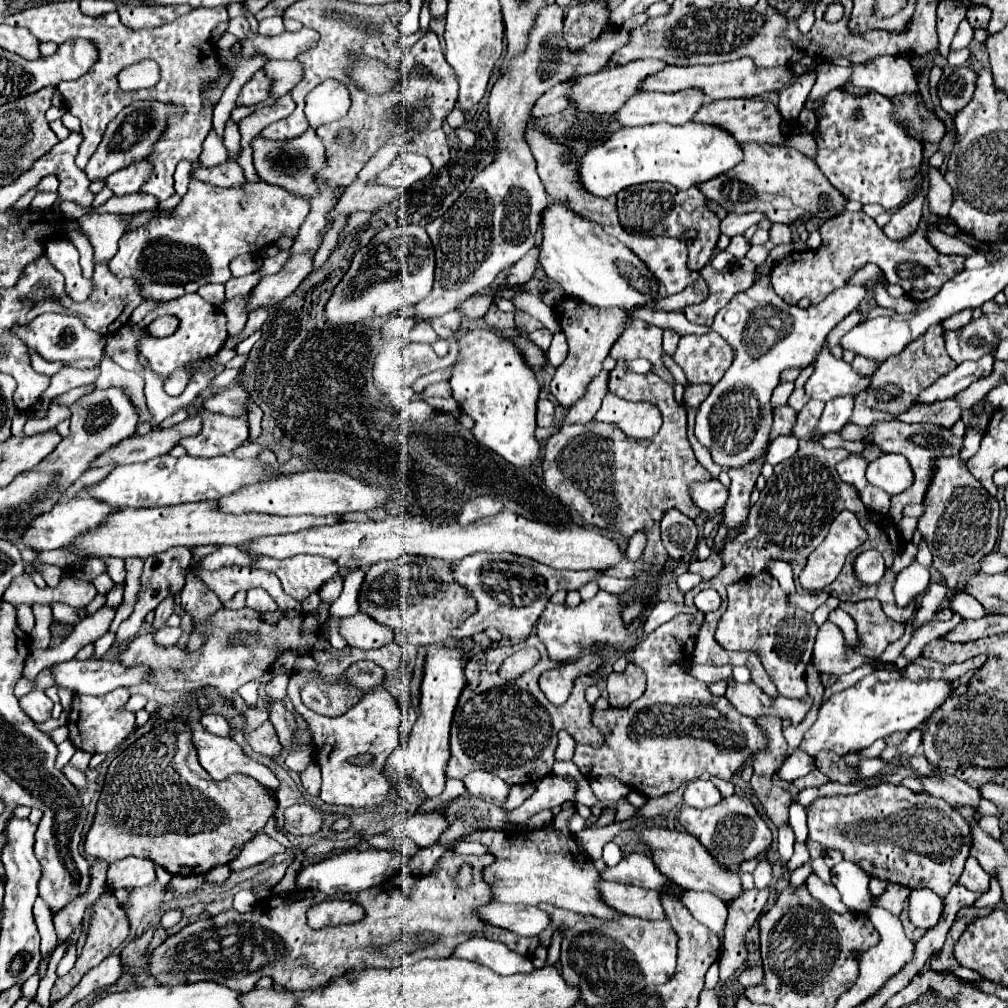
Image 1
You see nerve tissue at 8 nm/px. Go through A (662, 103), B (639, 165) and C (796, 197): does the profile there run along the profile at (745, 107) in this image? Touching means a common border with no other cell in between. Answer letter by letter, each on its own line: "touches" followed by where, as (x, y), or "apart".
A: touches (699, 110)
B: touches (720, 126)
C: touches (783, 146)

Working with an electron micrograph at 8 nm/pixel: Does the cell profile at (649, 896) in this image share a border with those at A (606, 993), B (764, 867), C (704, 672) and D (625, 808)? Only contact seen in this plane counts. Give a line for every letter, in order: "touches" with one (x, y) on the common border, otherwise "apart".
A: touches (645, 918)
B: apart
C: apart
D: apart

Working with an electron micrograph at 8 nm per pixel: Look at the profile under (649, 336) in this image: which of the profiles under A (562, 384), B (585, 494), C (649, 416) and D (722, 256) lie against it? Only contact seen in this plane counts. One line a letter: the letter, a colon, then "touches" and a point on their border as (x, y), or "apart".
A: touches (618, 337)
B: touches (662, 378)
C: apart
D: apart

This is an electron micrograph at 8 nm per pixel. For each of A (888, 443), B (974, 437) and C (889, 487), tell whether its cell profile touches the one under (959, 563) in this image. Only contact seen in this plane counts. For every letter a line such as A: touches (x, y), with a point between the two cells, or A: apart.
A: touches (930, 471)
B: touches (961, 459)
C: apart

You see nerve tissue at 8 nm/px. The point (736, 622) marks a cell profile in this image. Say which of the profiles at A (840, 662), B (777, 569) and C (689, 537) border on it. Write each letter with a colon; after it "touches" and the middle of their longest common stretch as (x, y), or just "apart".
A: touches (813, 642)
B: touches (778, 583)
C: apart

